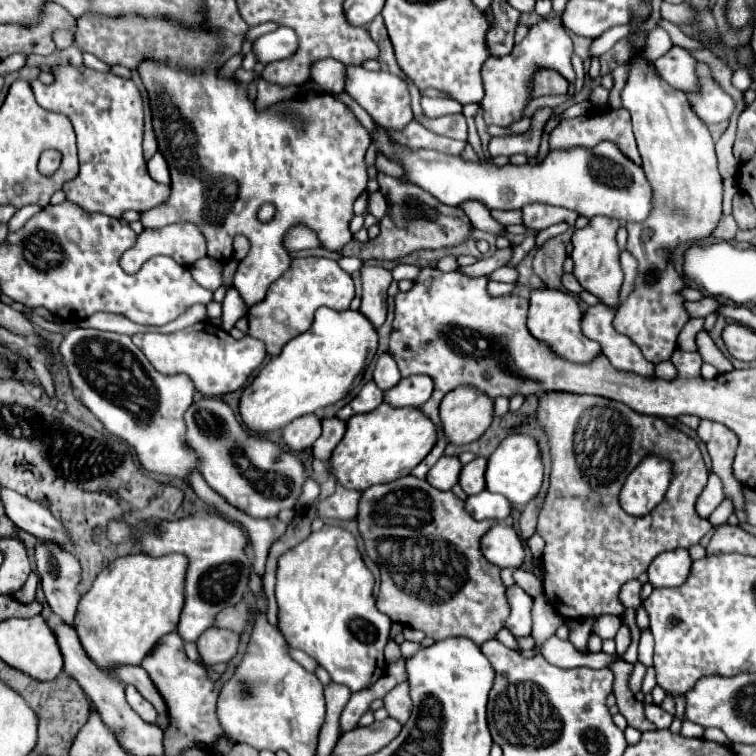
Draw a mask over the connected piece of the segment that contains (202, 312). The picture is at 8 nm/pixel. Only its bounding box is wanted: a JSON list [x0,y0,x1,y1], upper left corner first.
[158,304,206,332]

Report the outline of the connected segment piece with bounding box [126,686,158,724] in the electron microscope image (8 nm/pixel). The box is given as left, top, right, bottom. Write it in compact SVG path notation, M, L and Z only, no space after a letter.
M126 686L126 700L128 704L132 706L132 710L146 722L146 724L156 724L156 718L158 718L158 712L154 710L154 706L144 700L140 696L140 692L134 688L134 686Z

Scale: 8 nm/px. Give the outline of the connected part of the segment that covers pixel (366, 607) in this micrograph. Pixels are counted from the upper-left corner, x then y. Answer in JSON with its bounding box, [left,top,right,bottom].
[276,526,392,692]

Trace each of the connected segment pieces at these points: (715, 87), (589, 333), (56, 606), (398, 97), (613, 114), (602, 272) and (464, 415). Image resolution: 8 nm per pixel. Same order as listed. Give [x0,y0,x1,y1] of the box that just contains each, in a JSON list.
[[686,62,734,124],[582,306,654,376],[36,542,80,626],[344,66,412,128],[548,108,642,164],[572,216,624,308],[440,386,494,444]]

